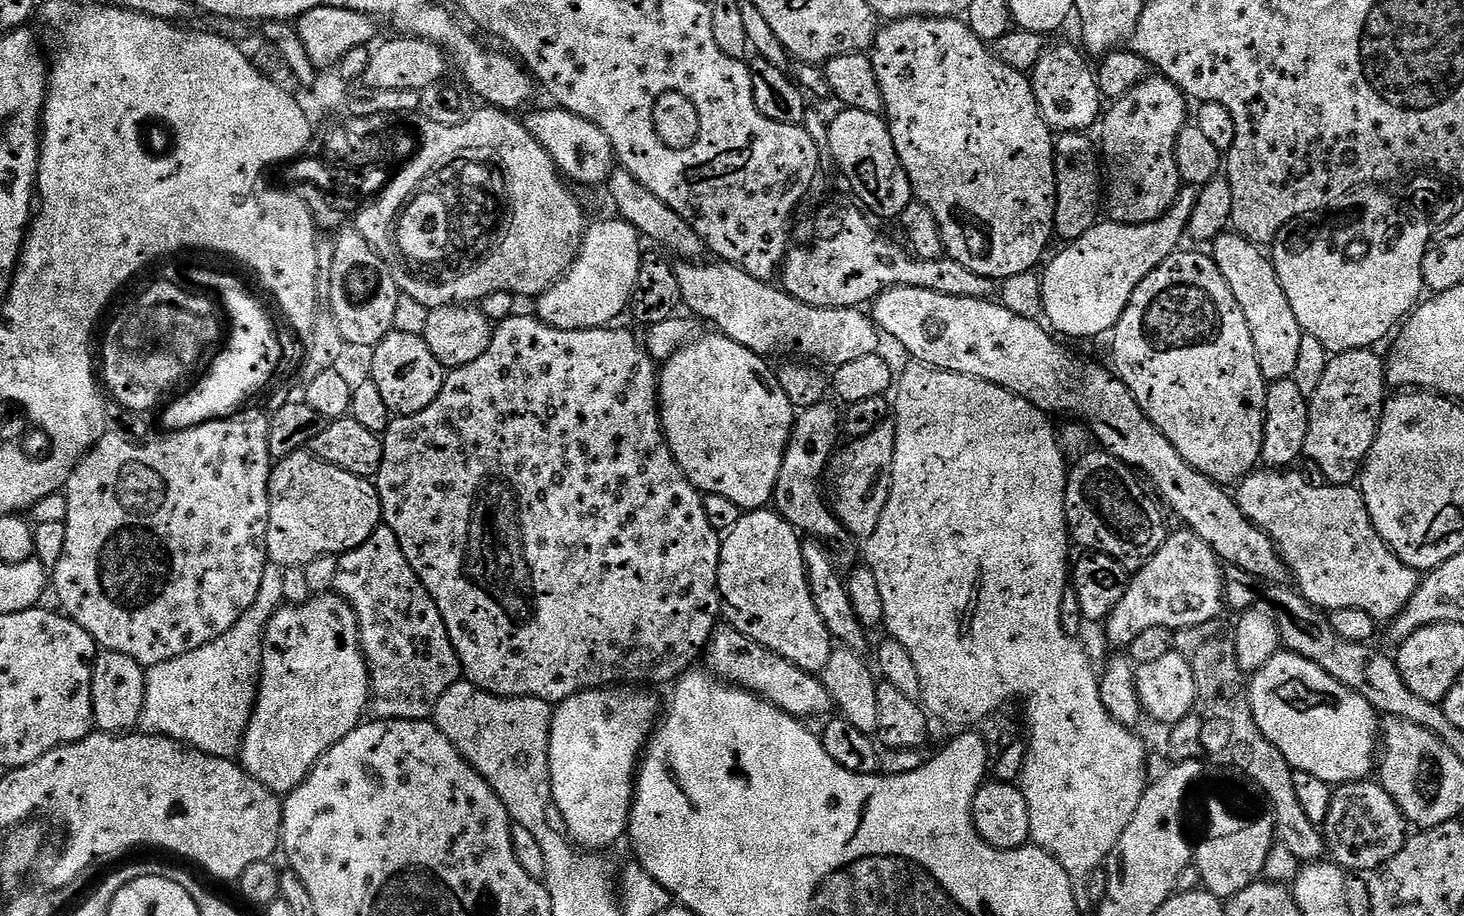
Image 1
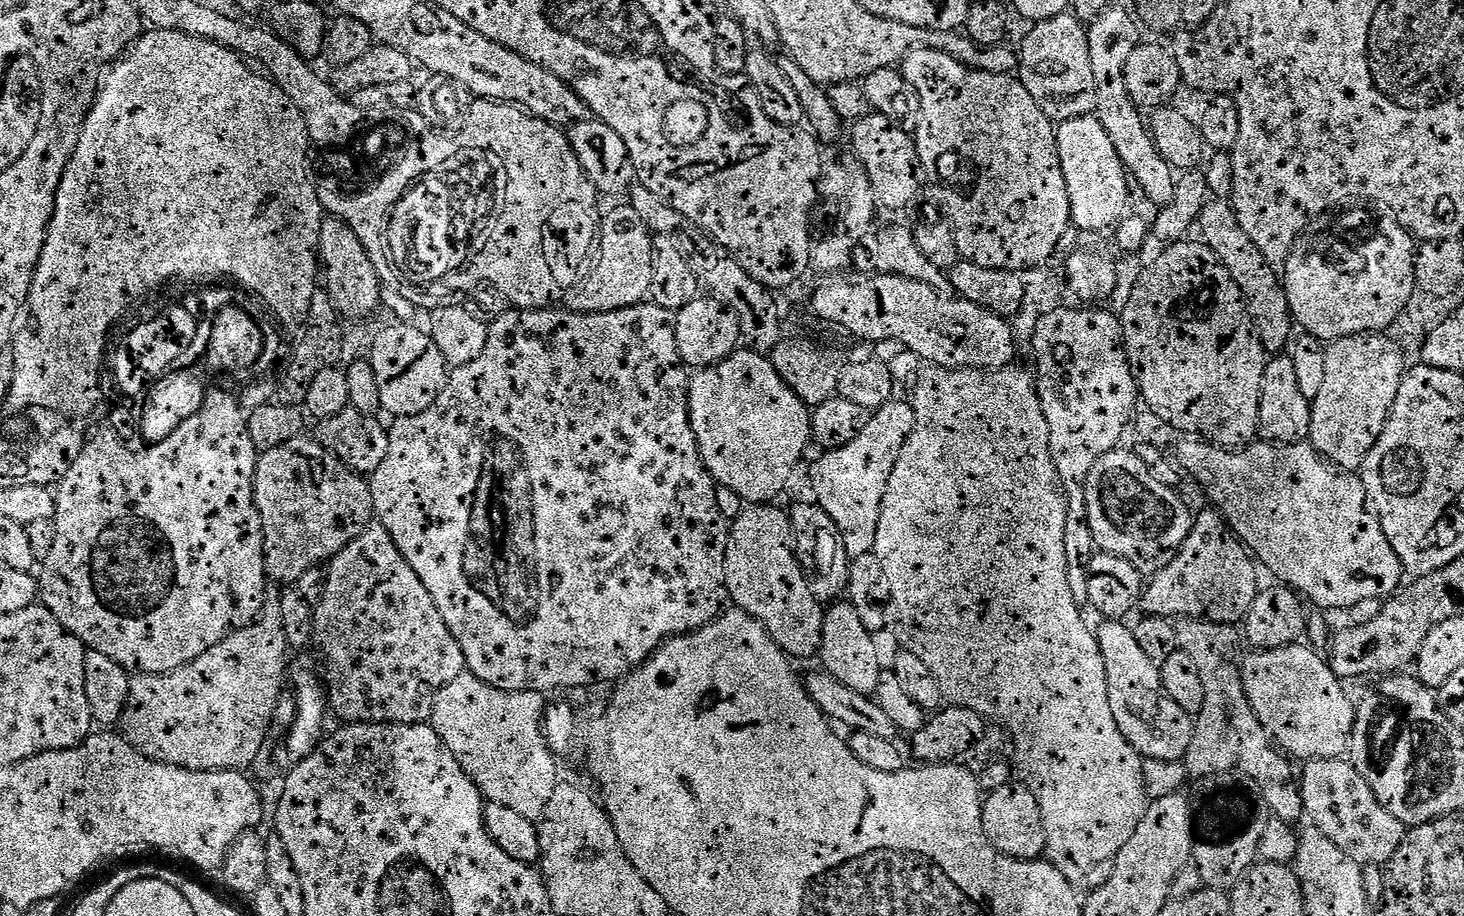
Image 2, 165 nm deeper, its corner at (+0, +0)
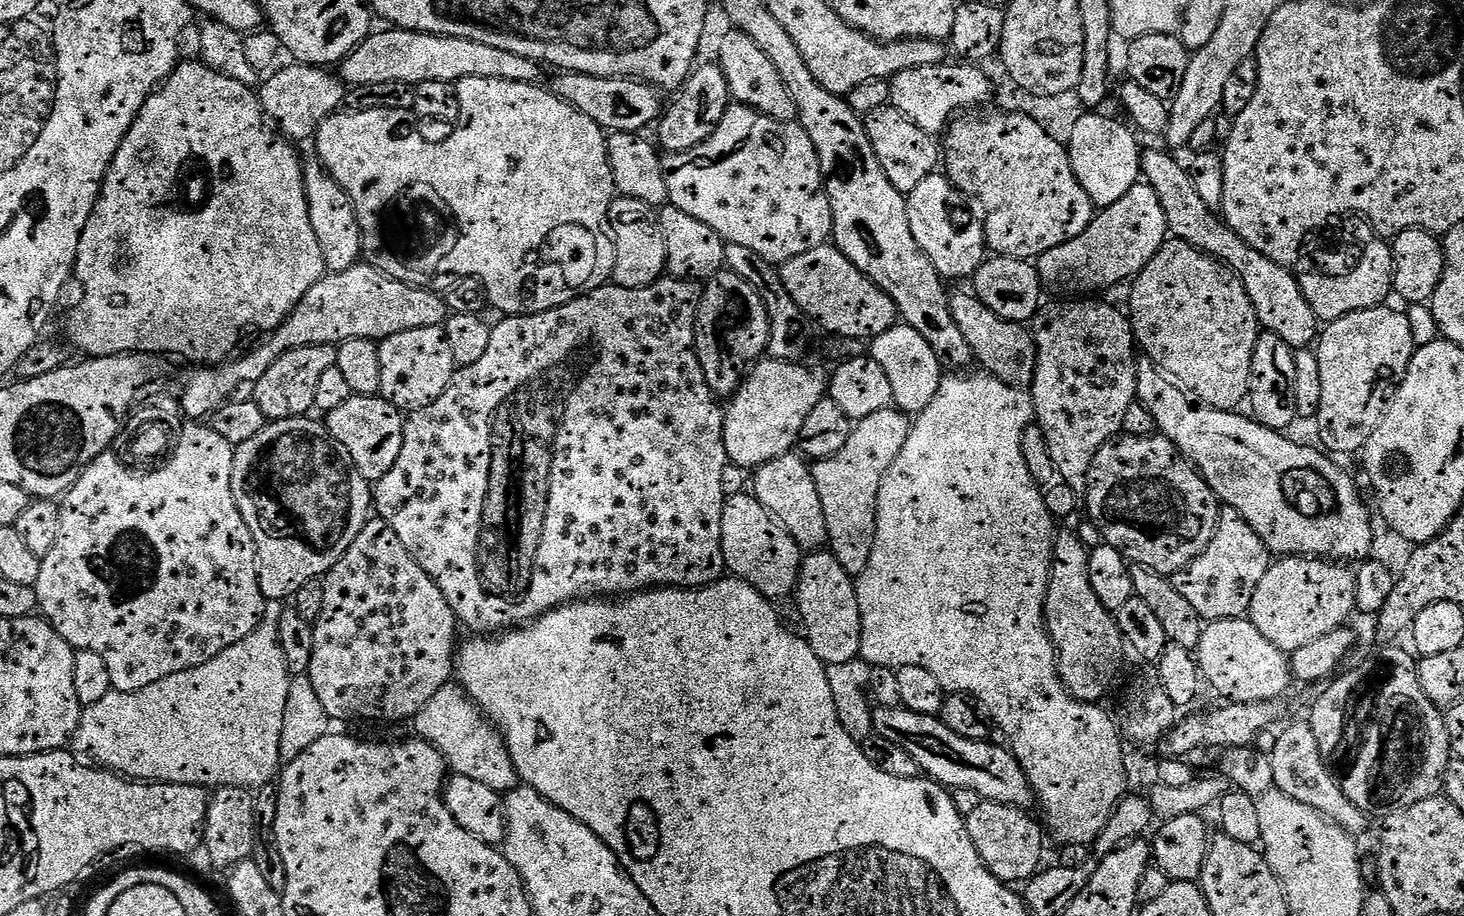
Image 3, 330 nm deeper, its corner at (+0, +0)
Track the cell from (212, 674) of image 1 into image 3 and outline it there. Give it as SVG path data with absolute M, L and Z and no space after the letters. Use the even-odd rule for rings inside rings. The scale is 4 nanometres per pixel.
M272 614L265 615L260 625L252 631L242 642L226 648L224 652L208 660L198 668L191 668L186 672L166 678L154 686L146 686L141 692L117 692L115 690L106 694L102 702L87 705L81 711L80 725L74 737L75 751L81 757L87 758L93 765L101 769L115 772L132 782L155 782L157 784L197 784L205 790L217 788L246 788L259 790L273 783L274 777L281 771L280 743L282 742L282 724L286 714L286 698L290 694L293 677L289 675L286 658L283 656L282 646L279 642L279 626L277 617Z

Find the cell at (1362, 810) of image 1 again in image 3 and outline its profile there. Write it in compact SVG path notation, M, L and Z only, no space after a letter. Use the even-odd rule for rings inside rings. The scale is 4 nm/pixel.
M1308 722L1292 724L1276 740L1270 751L1272 769L1274 770L1275 791L1290 794L1294 802L1302 802L1302 806L1310 806L1310 810L1318 810L1332 824L1353 834L1364 832L1368 828L1369 817L1356 806L1344 793L1341 781L1332 777L1327 768L1325 757L1321 756L1314 731Z

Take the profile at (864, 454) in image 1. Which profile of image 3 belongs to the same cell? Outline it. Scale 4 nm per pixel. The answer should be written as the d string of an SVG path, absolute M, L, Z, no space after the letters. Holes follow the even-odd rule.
M895 407L878 410L878 414L870 414L870 418L855 421L846 446L842 446L838 454L811 465L818 498L822 498L822 514L826 514L827 547L848 576L860 576L862 570L866 570L866 562L870 562L870 550L874 550L878 490L882 478L886 478L886 470L894 466L894 458L898 458L909 431L910 420L905 413Z

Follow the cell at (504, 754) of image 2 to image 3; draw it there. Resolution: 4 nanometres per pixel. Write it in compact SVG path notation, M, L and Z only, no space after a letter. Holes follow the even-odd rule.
M446 686L422 706L422 710L414 717L416 724L415 735L424 740L427 744L432 744L444 756L444 763L457 776L474 778L474 782L483 782L485 786L490 786L490 790L501 794L507 794L517 787L518 777L512 766L512 759L508 754L508 748L504 745L504 739L496 731L493 725L481 714L480 710L464 695L464 689L459 686Z

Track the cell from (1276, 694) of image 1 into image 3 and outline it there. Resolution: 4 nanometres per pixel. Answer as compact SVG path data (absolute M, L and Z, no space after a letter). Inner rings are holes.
M1248 618L1205 623L1200 633L1200 644L1197 645L1194 655L1200 666L1200 675L1206 681L1207 687L1209 684L1218 695L1225 696L1223 698L1225 701L1234 704L1253 704L1263 700L1279 701L1288 684L1293 683L1289 657L1270 642L1266 642L1266 638L1258 634L1258 630Z

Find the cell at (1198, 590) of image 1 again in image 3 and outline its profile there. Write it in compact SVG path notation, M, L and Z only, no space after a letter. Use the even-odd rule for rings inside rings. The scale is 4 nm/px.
M1224 506L1220 509L1220 527L1210 546L1183 572L1176 573L1174 583L1201 621L1239 620L1248 616L1254 590L1258 590L1269 563L1270 553L1262 538L1254 534L1238 510Z

